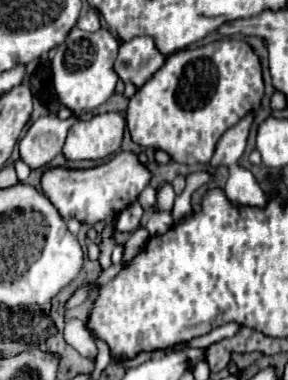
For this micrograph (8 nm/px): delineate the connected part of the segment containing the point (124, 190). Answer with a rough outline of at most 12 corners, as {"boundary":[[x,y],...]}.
{"boundary":[[120,152],[88,170],[50,168],[62,218],[96,224],[132,204],[150,172]]}

